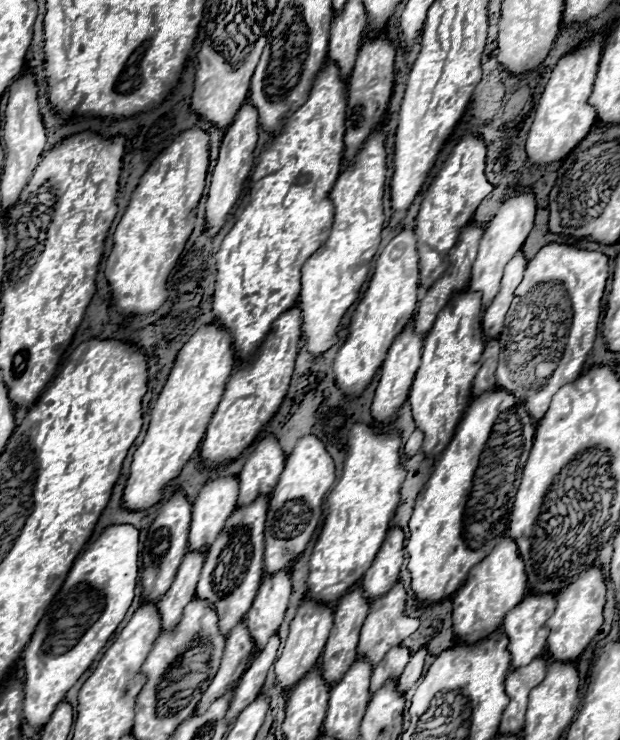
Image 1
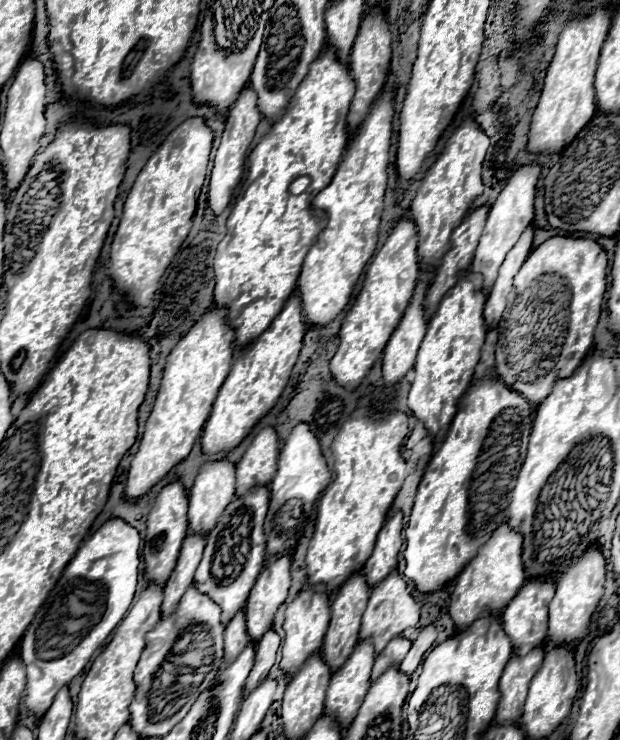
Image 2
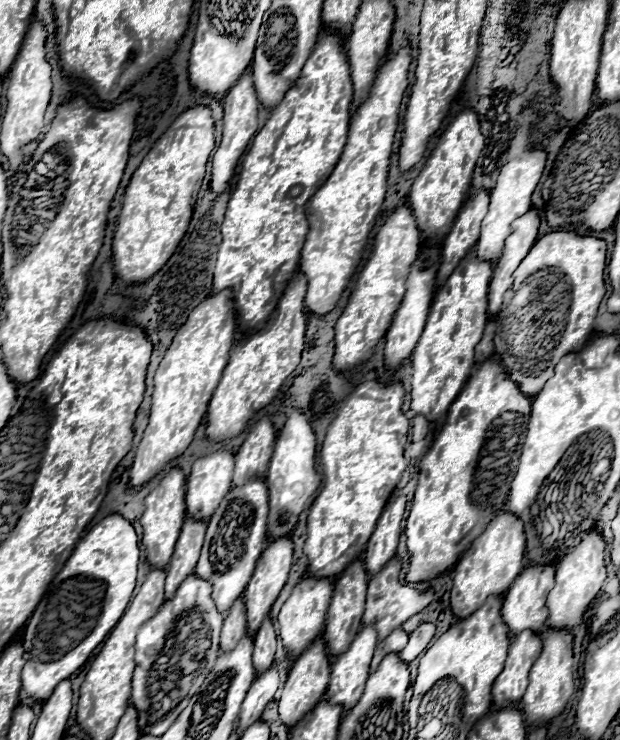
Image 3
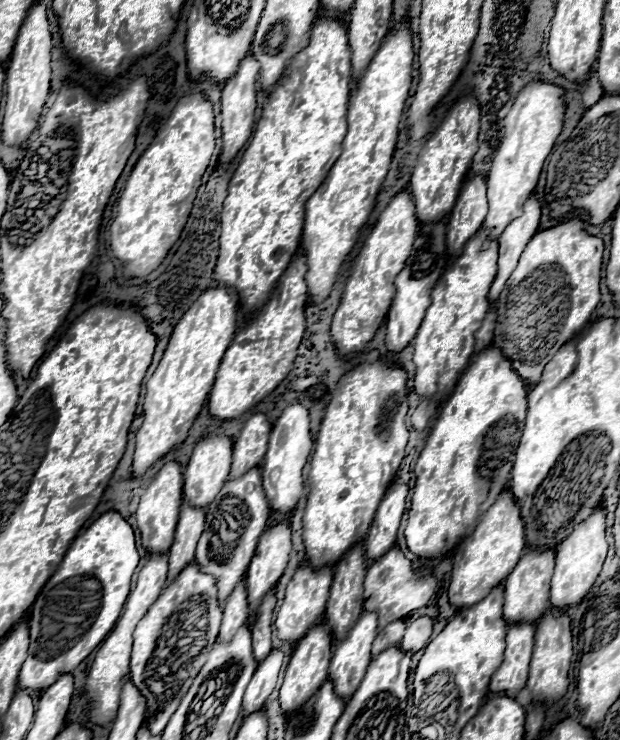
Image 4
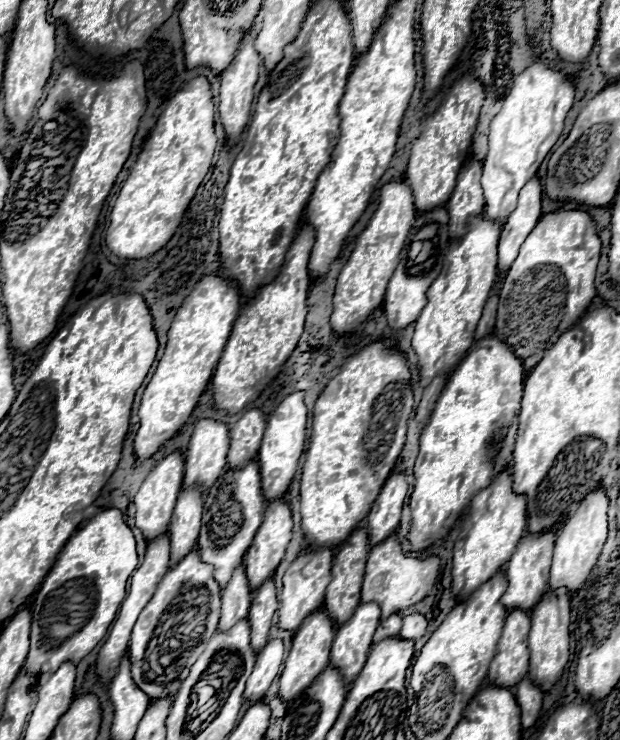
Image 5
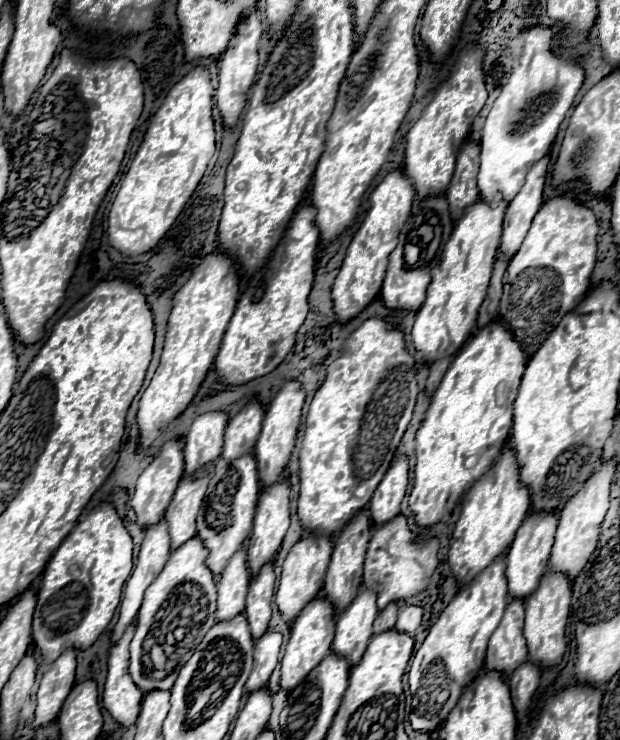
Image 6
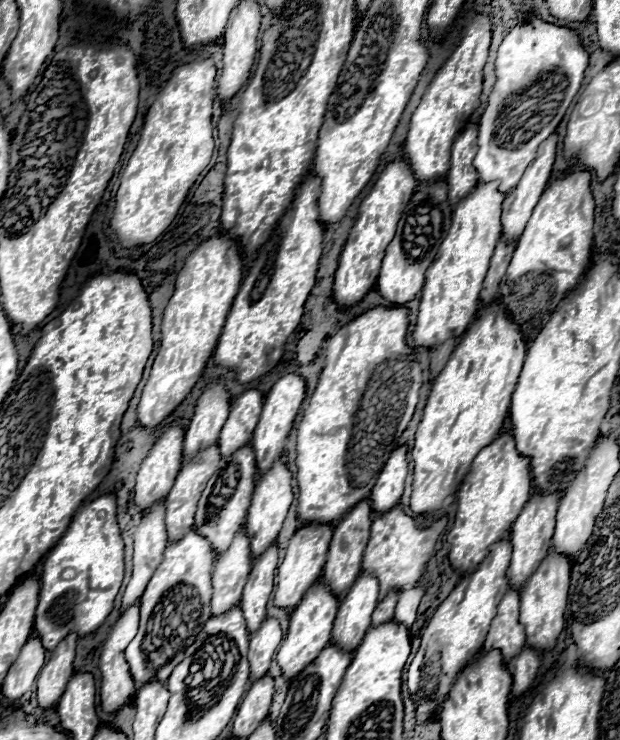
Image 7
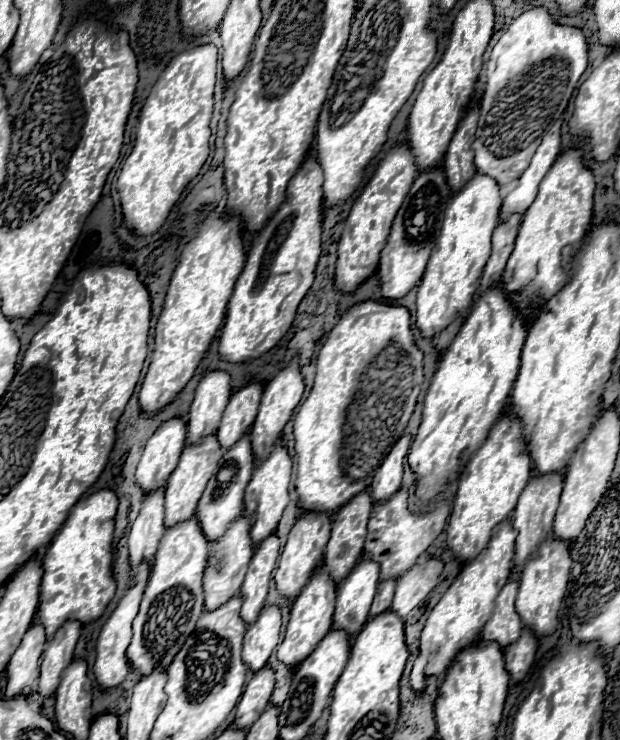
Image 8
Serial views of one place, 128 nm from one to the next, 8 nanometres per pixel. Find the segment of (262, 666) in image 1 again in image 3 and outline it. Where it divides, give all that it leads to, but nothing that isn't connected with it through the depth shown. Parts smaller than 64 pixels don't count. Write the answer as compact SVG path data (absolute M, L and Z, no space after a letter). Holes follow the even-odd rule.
M264 618L260 630L254 636L254 668L256 668L256 674L262 674L264 670L270 668L270 664L274 662L274 652L276 652L276 634L274 634L270 618Z

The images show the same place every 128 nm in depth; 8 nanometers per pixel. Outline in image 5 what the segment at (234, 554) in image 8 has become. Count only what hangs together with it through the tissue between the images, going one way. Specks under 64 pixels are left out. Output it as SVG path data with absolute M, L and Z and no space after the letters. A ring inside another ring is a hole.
M240 564L222 590L222 614L218 630L230 630L230 626L234 626L238 620L244 620L248 616L250 600L248 578L244 574L244 564Z

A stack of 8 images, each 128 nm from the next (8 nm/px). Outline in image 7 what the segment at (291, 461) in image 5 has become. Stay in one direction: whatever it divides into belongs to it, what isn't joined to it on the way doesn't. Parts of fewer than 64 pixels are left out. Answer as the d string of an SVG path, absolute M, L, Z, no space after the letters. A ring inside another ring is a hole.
M298 374L282 376L272 386L272 390L266 394L262 414L260 414L260 422L258 422L258 426L254 430L254 436L252 436L252 448L256 452L256 466L258 466L260 472L266 472L272 466L272 462L282 456L286 436L292 428L294 416L298 414L298 408L300 408L302 400L304 400L304 380Z

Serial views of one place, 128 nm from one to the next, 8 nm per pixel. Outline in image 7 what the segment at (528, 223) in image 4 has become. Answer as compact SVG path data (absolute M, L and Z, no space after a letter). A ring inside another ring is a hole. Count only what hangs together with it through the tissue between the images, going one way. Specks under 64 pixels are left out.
M554 132L550 138L546 138L540 144L534 162L526 168L518 186L510 194L506 194L506 200L502 204L502 236L504 238L518 240L518 236L522 234L534 206L538 204L548 184L554 156L556 156L556 142L558 142L558 136Z

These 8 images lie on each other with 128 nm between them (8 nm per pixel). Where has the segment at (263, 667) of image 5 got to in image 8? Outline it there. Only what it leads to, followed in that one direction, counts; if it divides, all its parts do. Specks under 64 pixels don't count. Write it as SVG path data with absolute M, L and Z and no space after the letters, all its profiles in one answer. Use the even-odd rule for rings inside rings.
M276 604L264 606L258 614L258 620L248 626L242 644L242 660L250 670L258 672L262 666L266 666L272 650L278 644L280 626L280 608Z

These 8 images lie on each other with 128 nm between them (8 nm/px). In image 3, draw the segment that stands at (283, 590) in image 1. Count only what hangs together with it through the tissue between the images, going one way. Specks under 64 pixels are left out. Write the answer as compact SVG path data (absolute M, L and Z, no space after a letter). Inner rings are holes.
M278 538L278 540L270 540L268 546L264 548L264 552L260 554L258 562L256 562L256 570L244 590L244 602L248 606L248 634L254 636L262 624L262 620L268 616L272 604L276 602L280 590L284 588L286 580L288 580L288 572L292 566L292 542L288 538Z

